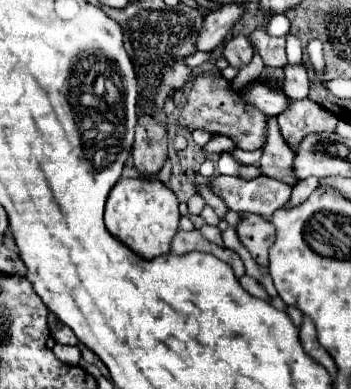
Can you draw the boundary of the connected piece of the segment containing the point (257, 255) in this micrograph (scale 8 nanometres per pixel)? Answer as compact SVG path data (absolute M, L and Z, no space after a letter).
M243 214L237 224L237 236L249 254L259 262L267 264L271 242L275 242L275 228L269 220L259 214Z

